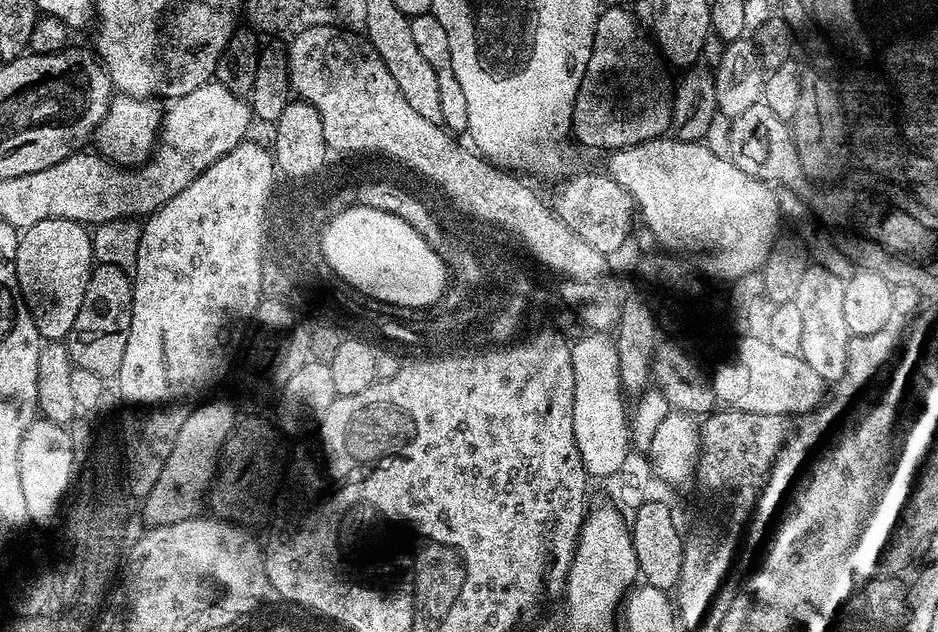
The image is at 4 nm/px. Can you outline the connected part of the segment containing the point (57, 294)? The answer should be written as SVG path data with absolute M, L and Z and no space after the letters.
M46 218L19 233L16 251L16 277L24 305L34 318L41 341L67 341L70 326L78 318L86 282L94 267L93 233L78 221Z

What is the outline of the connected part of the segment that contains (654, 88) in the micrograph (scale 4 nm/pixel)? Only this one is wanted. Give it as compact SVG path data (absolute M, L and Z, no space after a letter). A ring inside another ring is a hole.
M605 7L596 23L590 62L572 111L571 135L588 148L634 146L663 137L670 128L670 84L668 88L667 82L660 80L651 54L644 52L639 40L636 20L628 11L627 7ZM620 56L624 56L624 64L620 64Z

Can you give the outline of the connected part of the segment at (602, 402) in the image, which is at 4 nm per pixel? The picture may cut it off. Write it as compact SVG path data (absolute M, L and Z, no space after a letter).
M584 334L580 341L575 341L572 344L572 362L574 372L574 439L571 442L571 449L575 452L575 458L580 466L581 473L587 474L588 472L592 476L596 476L599 472L601 474L609 474L618 467L619 463L622 462L625 453L630 448L630 431L629 431L629 417L626 415L626 406L624 410L625 397L622 395L622 389L620 386L620 371L618 370L618 354L616 353L616 345L607 335L604 334Z

